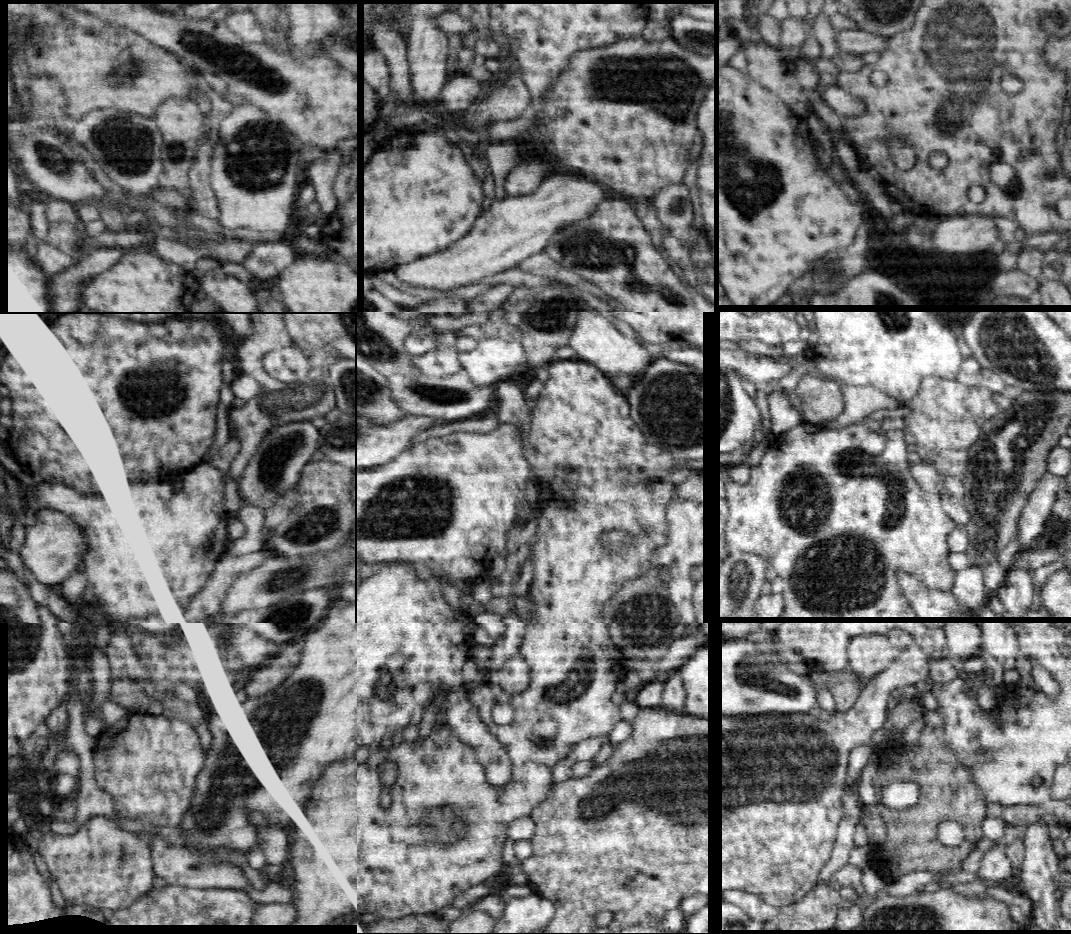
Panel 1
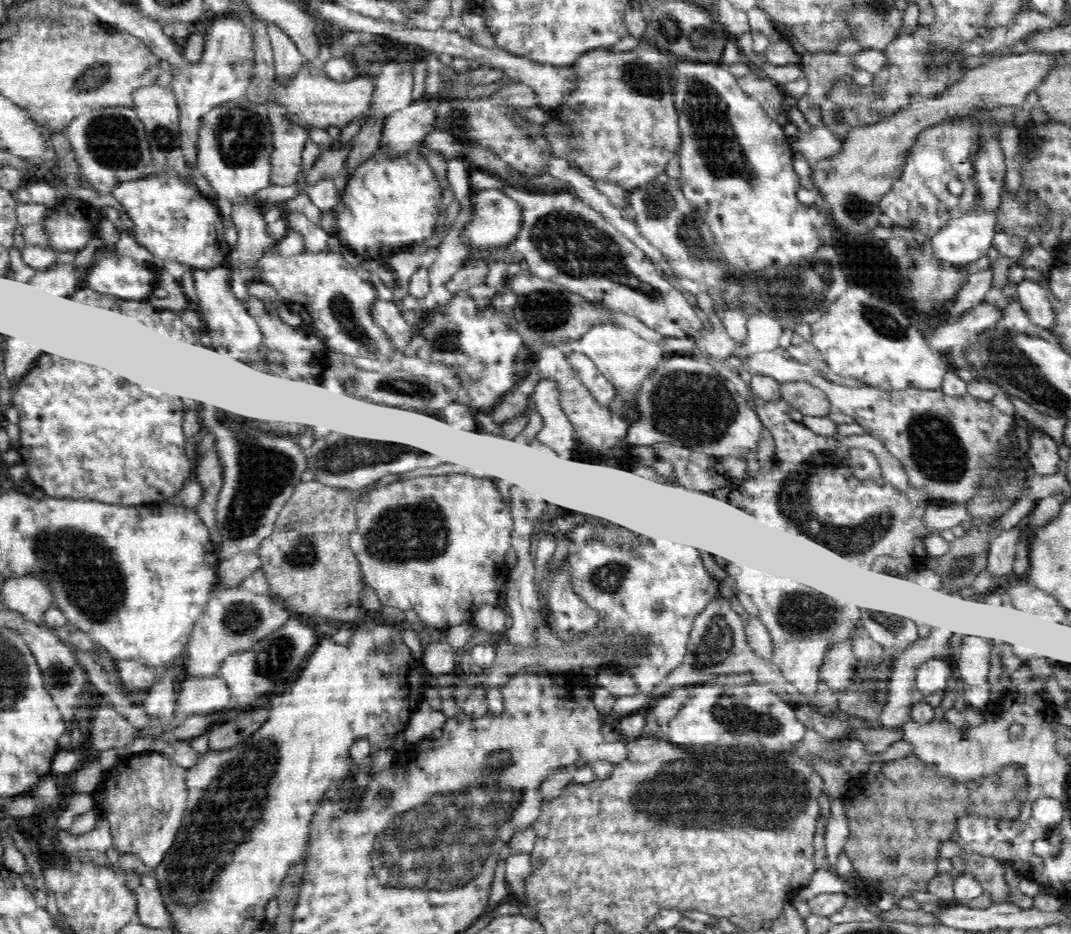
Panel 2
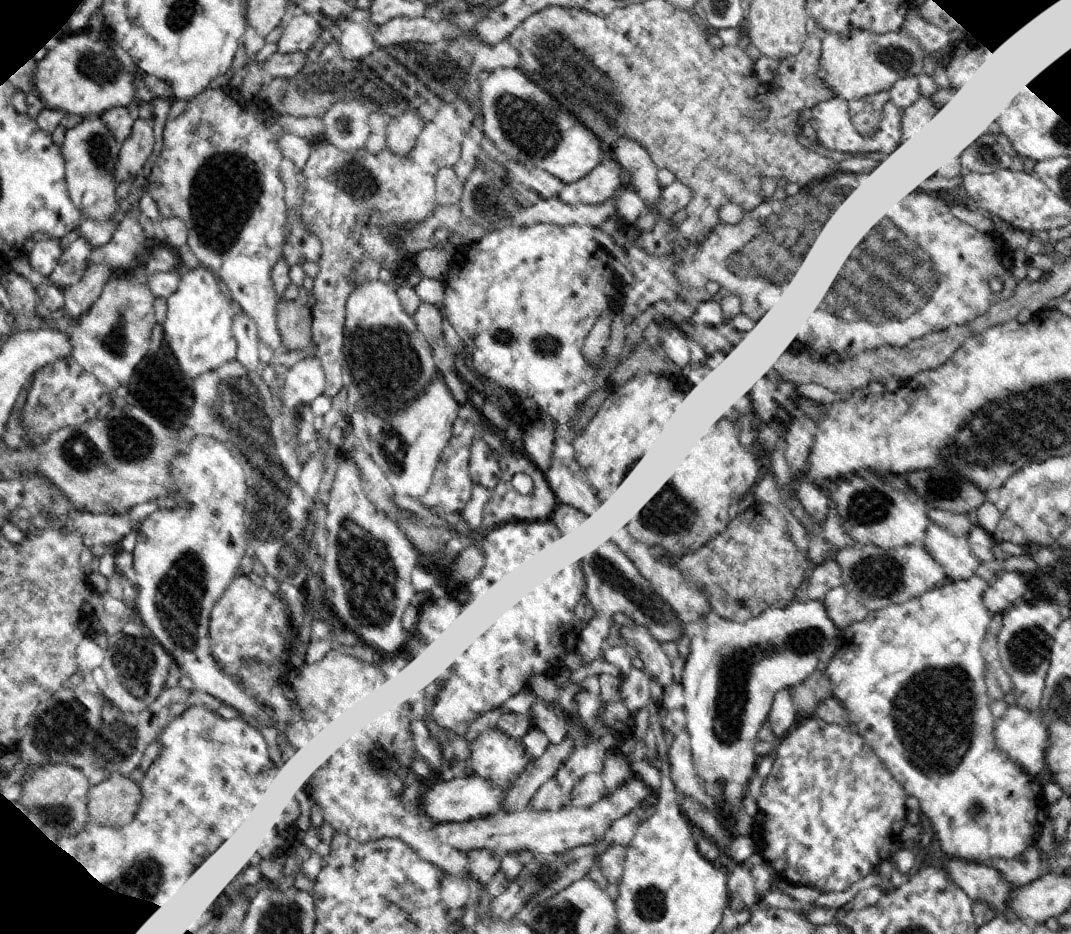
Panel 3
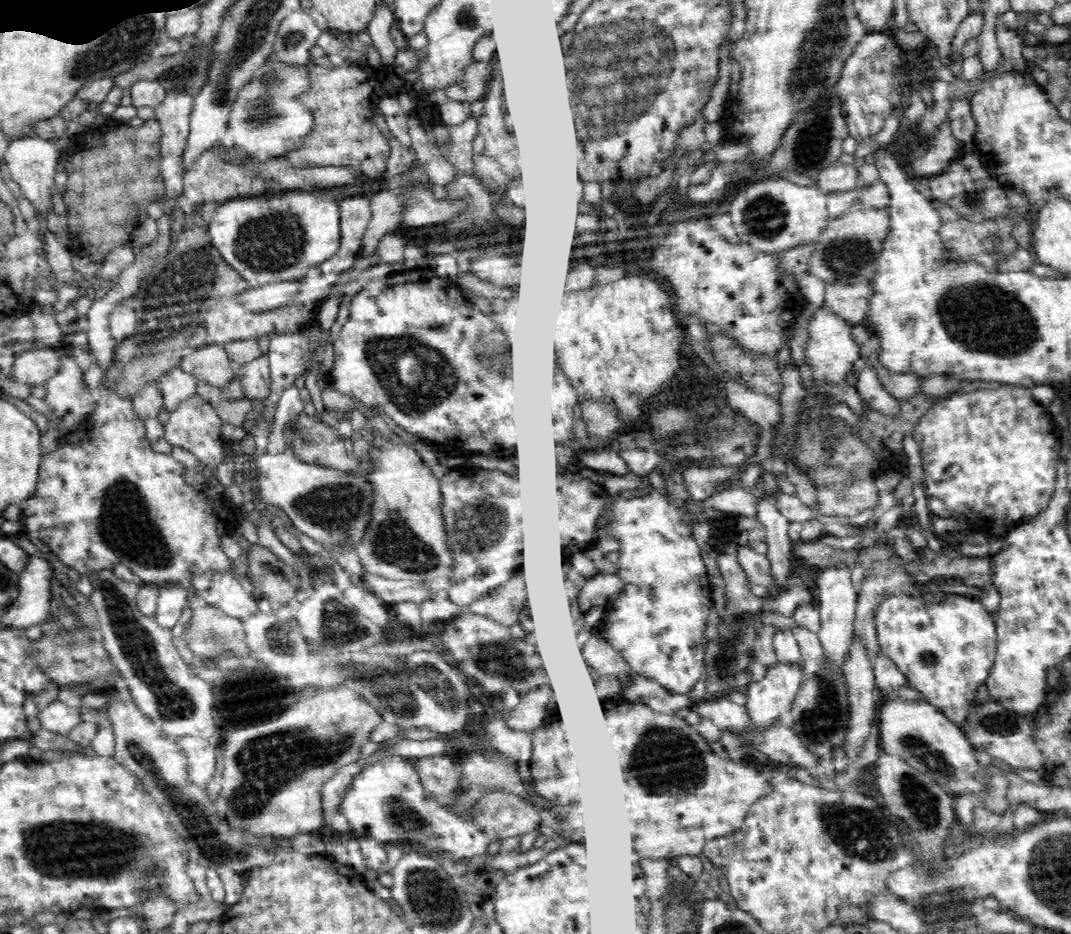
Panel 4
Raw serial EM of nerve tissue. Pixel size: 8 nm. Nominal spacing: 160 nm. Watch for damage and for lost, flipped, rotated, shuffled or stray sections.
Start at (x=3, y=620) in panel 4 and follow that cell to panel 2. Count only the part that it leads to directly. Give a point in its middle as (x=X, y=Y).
(x=1044, y=451)

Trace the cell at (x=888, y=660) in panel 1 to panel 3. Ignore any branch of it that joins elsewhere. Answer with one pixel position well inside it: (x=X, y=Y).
(x=402, y=133)

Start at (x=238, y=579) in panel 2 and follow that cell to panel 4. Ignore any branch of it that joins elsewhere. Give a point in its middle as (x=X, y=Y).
(x=850, y=301)

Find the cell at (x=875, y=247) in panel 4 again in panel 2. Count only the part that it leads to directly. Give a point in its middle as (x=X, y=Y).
(x=234, y=622)

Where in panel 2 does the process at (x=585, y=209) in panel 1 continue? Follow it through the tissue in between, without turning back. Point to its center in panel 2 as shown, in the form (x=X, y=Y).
(x=498, y=219)

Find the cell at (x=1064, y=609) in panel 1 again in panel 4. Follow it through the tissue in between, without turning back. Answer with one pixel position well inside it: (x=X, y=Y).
(x=34, y=366)

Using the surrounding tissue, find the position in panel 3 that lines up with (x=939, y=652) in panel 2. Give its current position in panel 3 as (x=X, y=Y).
(x=326, y=55)

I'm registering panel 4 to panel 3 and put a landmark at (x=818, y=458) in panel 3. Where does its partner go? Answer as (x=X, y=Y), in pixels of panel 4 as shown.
(x=705, y=245)

